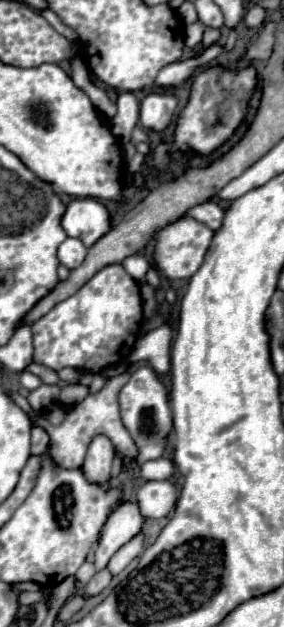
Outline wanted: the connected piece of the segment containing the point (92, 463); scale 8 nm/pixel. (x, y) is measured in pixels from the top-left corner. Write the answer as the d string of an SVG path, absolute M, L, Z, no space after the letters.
M104 435L94 437L94 441L88 447L86 461L80 469L86 475L86 481L94 485L106 485L112 477L114 457L116 457L116 451L112 443Z

